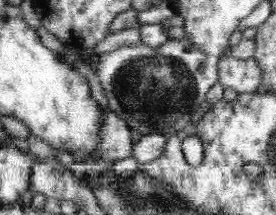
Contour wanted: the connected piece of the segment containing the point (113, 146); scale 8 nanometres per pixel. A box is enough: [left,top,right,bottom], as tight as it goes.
[93,109,133,162]

